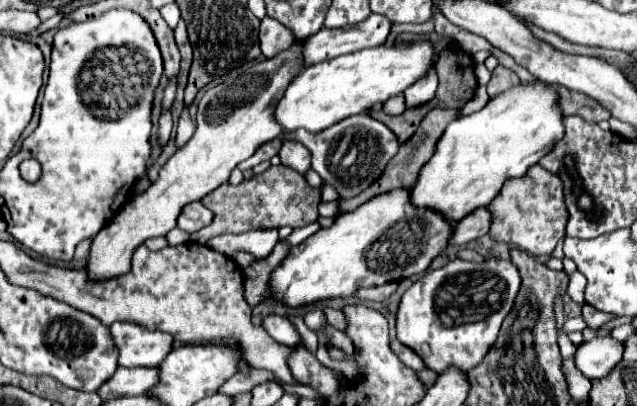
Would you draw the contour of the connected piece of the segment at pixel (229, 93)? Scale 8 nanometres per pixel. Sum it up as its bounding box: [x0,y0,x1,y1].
[86,42,300,282]

